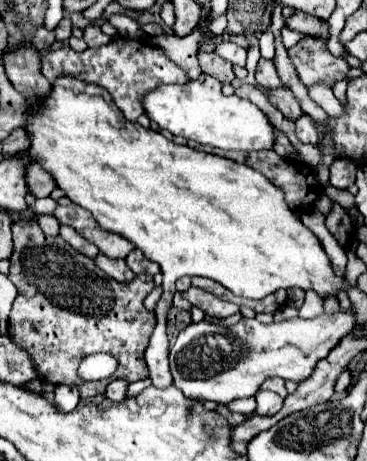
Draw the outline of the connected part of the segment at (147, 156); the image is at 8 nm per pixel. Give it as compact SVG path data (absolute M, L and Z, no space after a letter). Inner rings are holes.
M72 76L58 78L50 96L44 100L44 106L32 110L26 116L26 122L32 140L26 154L34 162L44 160L42 166L54 176L58 188L62 188L74 204L90 210L104 230L128 238L148 260L160 264L162 268L164 282L162 296L156 304L156 328L146 348L146 364L156 388L172 384L166 316L176 294L174 282L180 276L204 276L222 284L232 294L252 300L262 300L280 288L300 288L304 292L314 290L320 298L338 298L340 292L350 288L346 276L334 274L330 258L326 256L316 234L302 224L292 208L288 208L284 192L264 174L216 154L178 146L152 128L128 122L104 88L80 82Z

